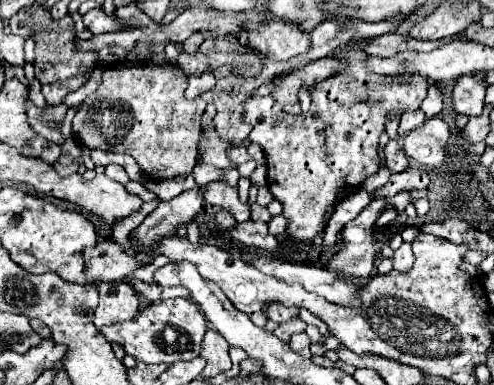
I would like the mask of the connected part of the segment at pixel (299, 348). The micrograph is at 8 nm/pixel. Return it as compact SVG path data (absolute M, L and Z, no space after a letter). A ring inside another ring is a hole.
M295 333L293 339L291 339L291 347L293 351L297 351L301 357L311 357L311 351L309 351L309 345L311 345L311 339L307 333Z

